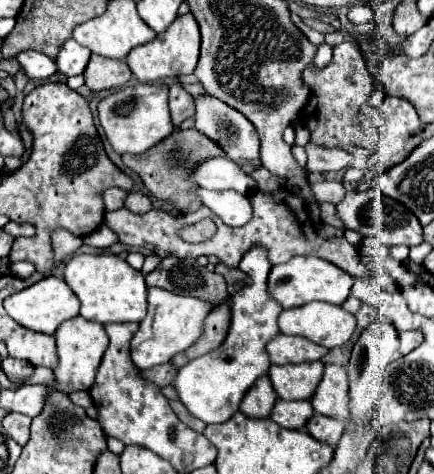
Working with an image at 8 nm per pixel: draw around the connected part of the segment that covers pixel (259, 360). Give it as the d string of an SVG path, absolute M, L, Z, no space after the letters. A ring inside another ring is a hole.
M250 249L240 261L240 269L252 279L252 283L230 295L230 329L224 343L208 355L196 357L188 365L180 367L176 379L172 381L172 387L176 389L182 405L204 423L224 423L238 411L244 393L258 377L268 373L270 361L266 343L280 333L276 321L282 305L268 297L266 281L270 263L266 251Z

